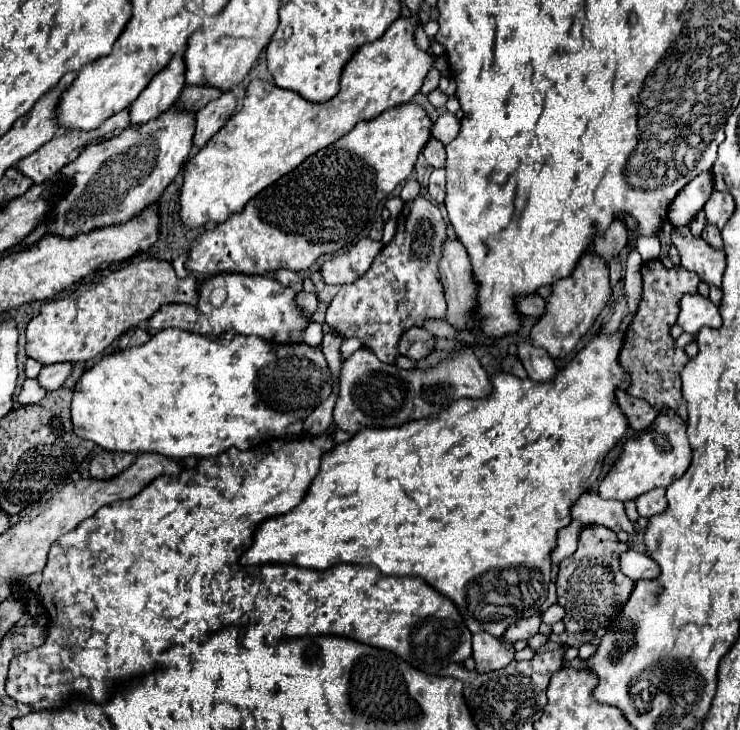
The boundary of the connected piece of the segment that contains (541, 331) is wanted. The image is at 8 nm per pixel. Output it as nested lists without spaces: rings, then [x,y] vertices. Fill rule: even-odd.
[[[587,250],[579,258],[573,274],[551,286],[551,296],[547,300],[545,314],[531,328],[533,344],[545,348],[551,358],[561,358],[565,352],[571,352],[599,316],[601,308],[609,300],[609,294],[609,266],[607,262],[603,262],[603,258],[597,258],[597,254]]]

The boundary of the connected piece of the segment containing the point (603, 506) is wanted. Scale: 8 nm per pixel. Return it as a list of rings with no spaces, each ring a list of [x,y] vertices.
[[[585,492],[577,504],[571,510],[573,520],[583,522],[585,526],[589,524],[601,524],[613,532],[625,530],[627,534],[635,534],[635,526],[633,522],[625,516],[623,510],[623,502],[617,500],[603,500],[599,494],[591,494]]]

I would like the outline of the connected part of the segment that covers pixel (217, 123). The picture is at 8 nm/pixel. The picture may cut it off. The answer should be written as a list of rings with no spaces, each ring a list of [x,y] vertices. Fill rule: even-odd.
[[[223,92],[217,100],[209,102],[207,106],[203,106],[201,110],[195,112],[197,118],[197,132],[193,138],[193,144],[203,148],[213,134],[217,134],[217,130],[221,130],[221,126],[235,114],[237,110],[237,98],[233,92]]]

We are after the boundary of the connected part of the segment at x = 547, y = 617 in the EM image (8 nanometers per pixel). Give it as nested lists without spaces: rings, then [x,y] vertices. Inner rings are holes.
[[[553,604],[553,606],[549,606],[549,608],[543,612],[543,622],[551,626],[551,624],[563,620],[563,616],[565,616],[565,610],[563,610],[559,604]]]

